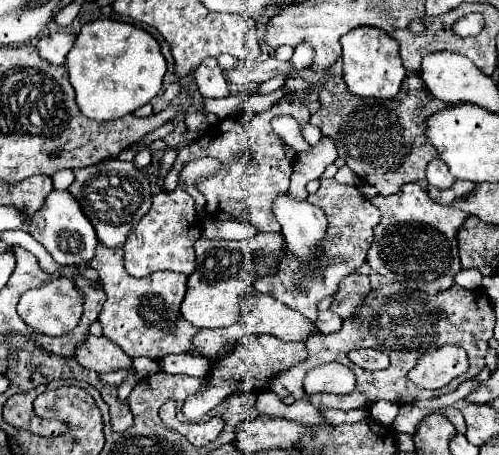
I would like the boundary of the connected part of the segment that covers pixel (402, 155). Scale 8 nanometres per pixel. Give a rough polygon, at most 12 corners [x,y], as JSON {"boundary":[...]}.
{"boundary":[[407,75],[393,99],[321,87],[311,115],[379,195],[425,181],[447,103]]}

